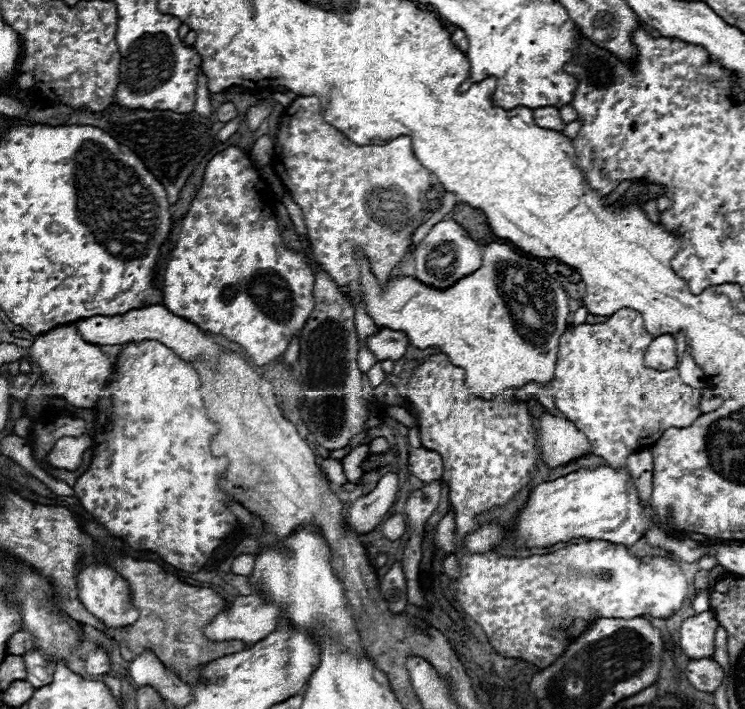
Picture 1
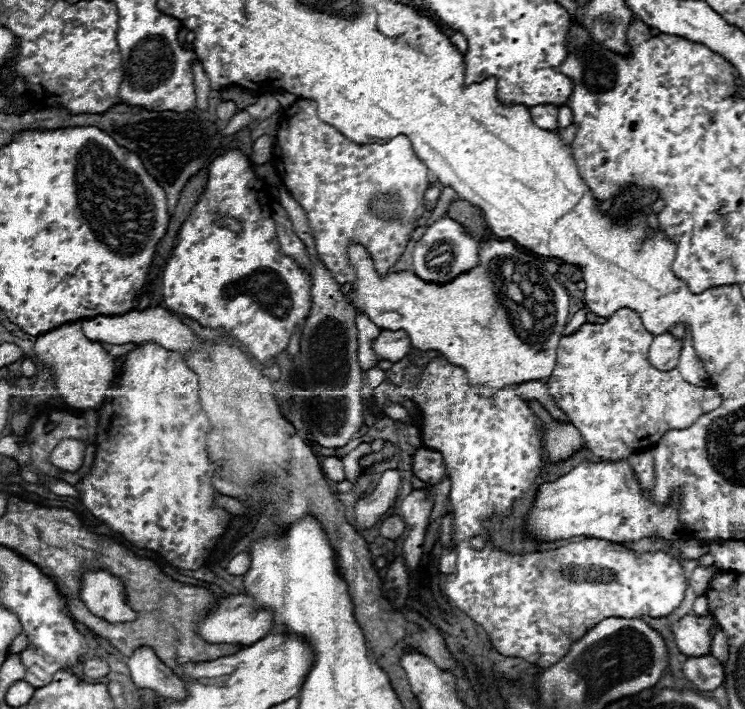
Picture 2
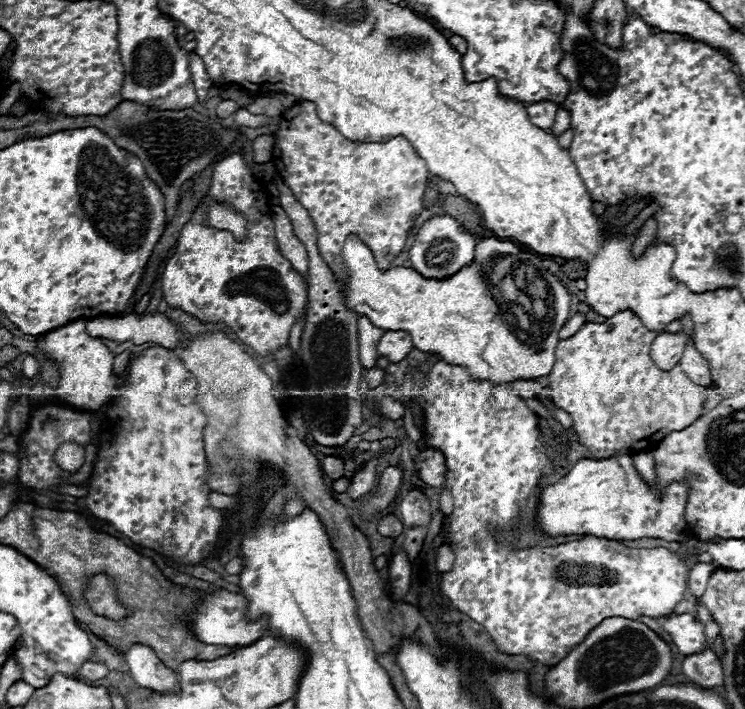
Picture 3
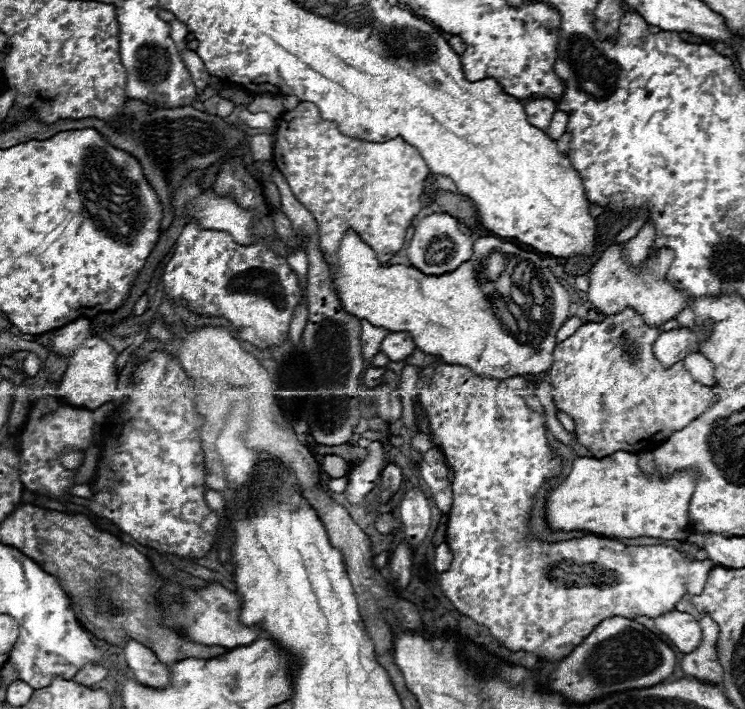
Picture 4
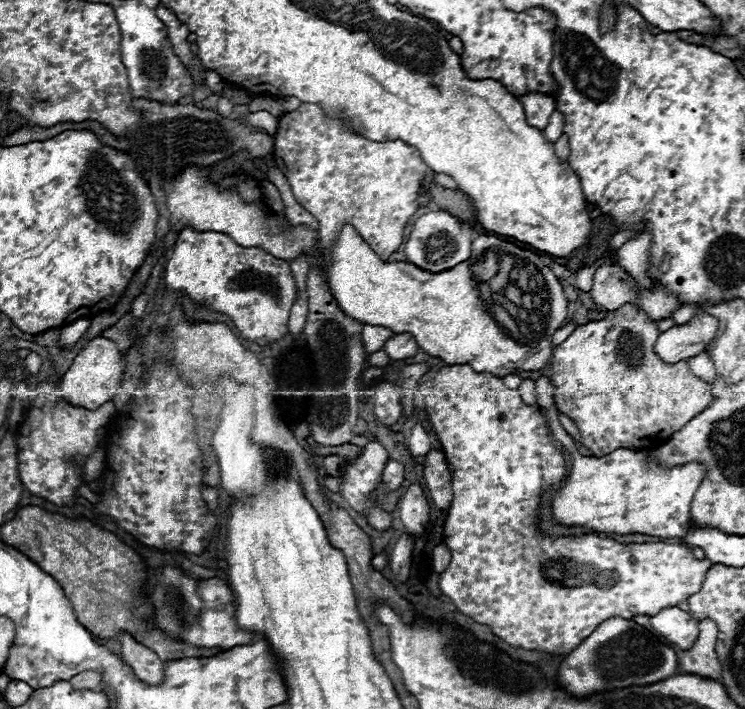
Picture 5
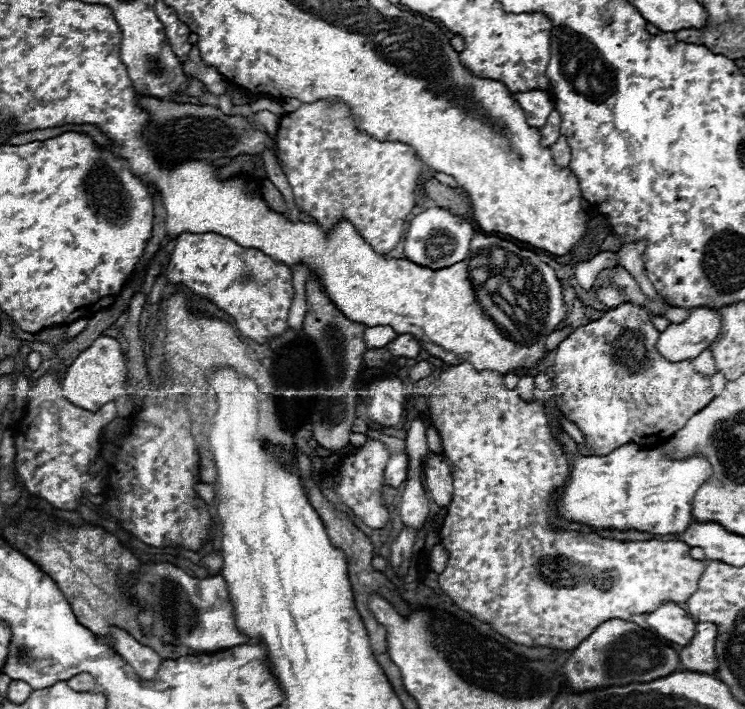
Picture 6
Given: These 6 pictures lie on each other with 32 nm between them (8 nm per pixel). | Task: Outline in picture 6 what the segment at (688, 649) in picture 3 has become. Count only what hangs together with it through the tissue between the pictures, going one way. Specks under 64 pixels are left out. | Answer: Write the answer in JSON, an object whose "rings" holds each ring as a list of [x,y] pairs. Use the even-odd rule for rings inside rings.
{"rings":[[[662,602],[654,612],[644,614],[650,628],[654,628],[660,636],[676,644],[688,644],[694,636],[696,622],[688,618],[686,610],[682,610],[676,602]]]}

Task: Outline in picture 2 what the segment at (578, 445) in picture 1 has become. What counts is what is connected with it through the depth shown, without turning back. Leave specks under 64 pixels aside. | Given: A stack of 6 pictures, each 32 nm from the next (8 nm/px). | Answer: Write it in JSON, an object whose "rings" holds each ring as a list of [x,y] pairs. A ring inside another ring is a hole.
{"rings":[[[530,400],[528,406],[534,410],[534,414],[544,422],[546,426],[546,436],[544,436],[544,448],[548,452],[550,462],[558,462],[568,458],[576,448],[584,446],[580,432],[572,426],[572,424],[562,424],[558,420],[554,420],[546,408],[542,404],[538,404],[536,400]]]}

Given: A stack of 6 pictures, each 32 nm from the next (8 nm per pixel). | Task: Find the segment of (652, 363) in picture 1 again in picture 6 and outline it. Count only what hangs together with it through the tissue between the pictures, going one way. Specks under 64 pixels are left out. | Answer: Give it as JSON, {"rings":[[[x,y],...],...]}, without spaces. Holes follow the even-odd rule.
{"rings":[[[696,308],[684,322],[670,324],[658,338],[660,354],[670,362],[696,358],[720,334],[722,318],[712,308]]]}

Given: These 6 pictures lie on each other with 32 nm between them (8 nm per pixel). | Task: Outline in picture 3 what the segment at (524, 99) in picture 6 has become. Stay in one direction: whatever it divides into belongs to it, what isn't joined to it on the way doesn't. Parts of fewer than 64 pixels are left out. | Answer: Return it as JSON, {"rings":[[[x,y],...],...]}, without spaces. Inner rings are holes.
{"rings":[[[542,100],[538,104],[526,104],[526,110],[528,110],[528,116],[530,116],[530,122],[542,130],[550,130],[552,124],[554,124],[554,116],[556,116],[556,110],[558,106],[554,102],[548,102],[548,100]]]}

